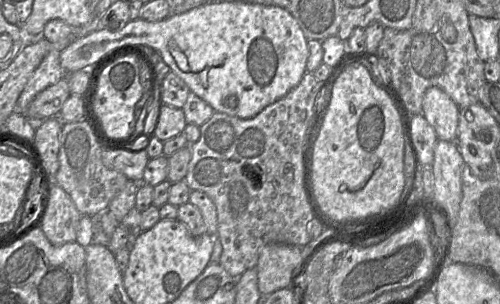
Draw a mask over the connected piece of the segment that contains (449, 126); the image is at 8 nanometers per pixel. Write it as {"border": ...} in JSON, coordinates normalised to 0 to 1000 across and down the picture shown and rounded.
{"border":[[[876,286],[852,296],[844,375],[868,421],[876,457],[912,464],[920,355],[886,296]]]}

